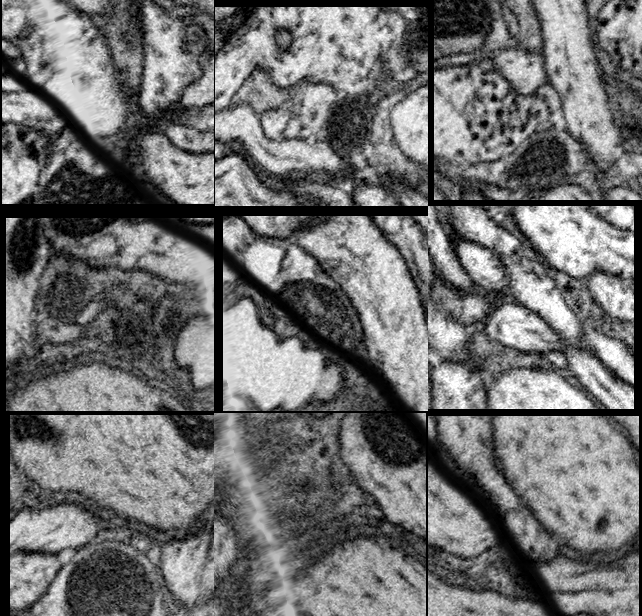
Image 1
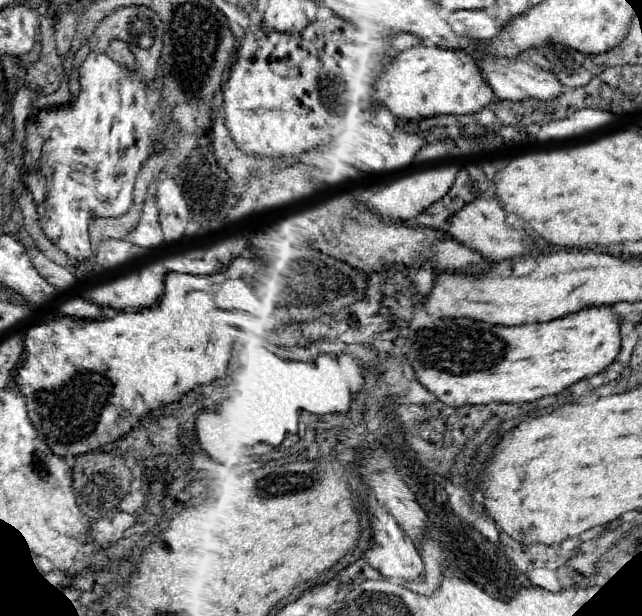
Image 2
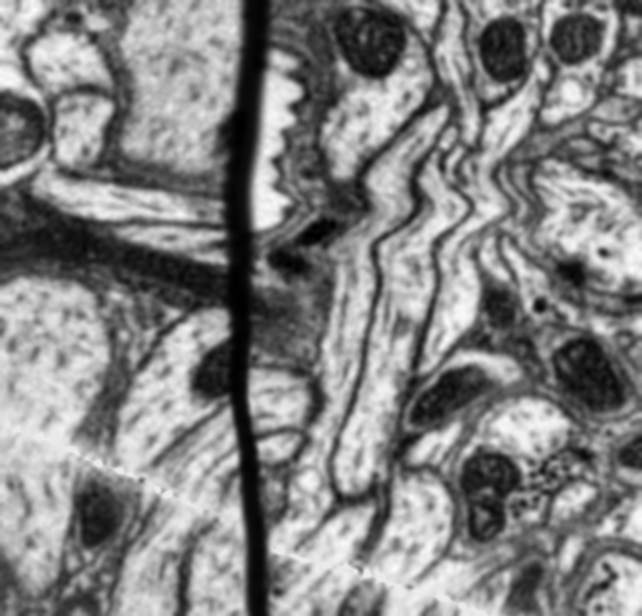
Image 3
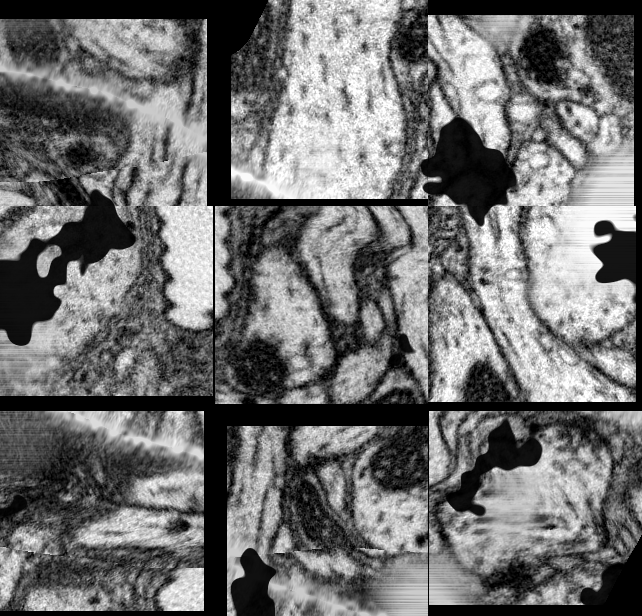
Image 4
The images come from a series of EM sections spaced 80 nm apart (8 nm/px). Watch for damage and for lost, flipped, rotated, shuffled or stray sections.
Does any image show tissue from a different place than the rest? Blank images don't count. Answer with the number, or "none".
none

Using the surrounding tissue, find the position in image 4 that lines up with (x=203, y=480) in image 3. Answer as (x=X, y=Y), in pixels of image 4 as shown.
(x=514, y=283)

